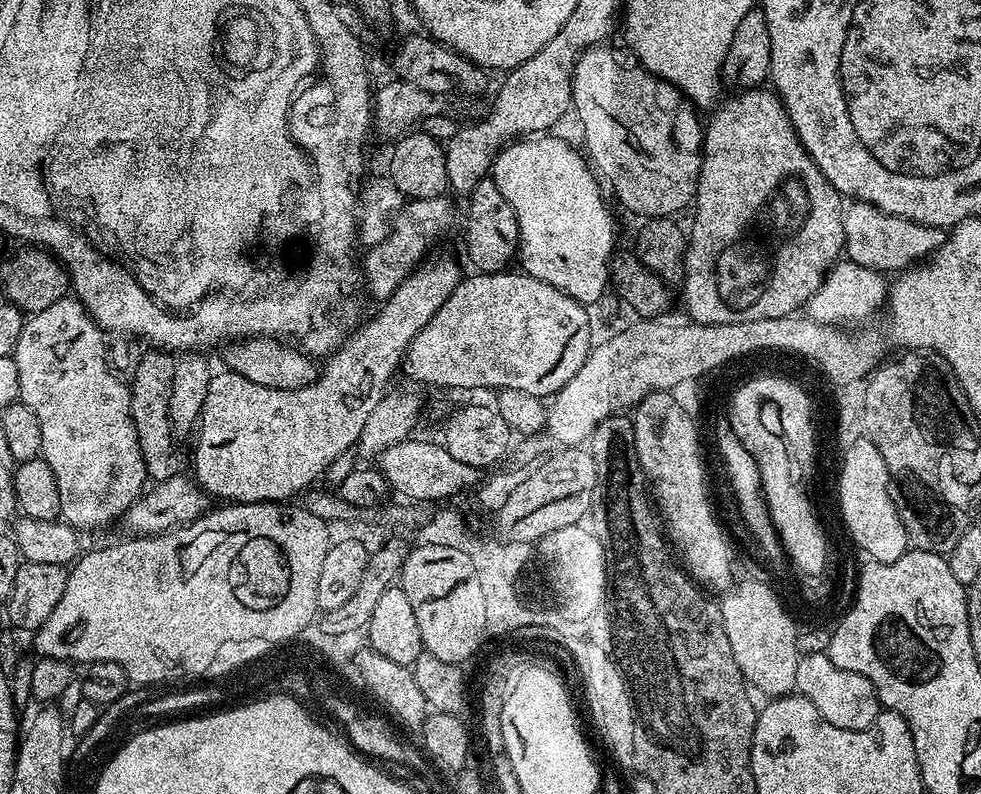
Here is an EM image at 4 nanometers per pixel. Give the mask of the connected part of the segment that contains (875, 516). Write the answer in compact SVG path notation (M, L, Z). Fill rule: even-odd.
M856 438L845 452L844 460L838 464L838 483L841 494L838 499L840 512L848 517L848 525L853 535L868 548L872 559L881 562L898 560L909 551L906 526L898 518L894 498L890 494L891 478L888 477L886 462L878 454L878 446L867 438Z

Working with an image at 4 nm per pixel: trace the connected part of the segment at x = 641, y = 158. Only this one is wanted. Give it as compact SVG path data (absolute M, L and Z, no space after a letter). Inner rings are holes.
M611 44L596 45L587 48L580 56L575 64L574 74L572 75L572 102L574 112L577 112L582 132L584 134L584 145L589 161L595 166L595 169L601 174L601 177L608 180L614 190L615 199L620 200L621 204L634 214L642 215L642 218L653 217L675 217L675 212L680 212L684 207L691 205L696 199L696 187L700 181L700 167L702 166L702 158L704 157L704 128L702 120L698 115L697 109L694 107L691 100L678 91L670 82L666 82L661 76L656 76L653 72L648 72L639 63L639 60L631 49L621 46L610 46Z

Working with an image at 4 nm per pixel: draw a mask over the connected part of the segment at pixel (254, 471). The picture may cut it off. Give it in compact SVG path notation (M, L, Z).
M440 260L437 264L428 264L429 262L421 262L416 265L416 269L412 271L411 276L407 276L398 286L398 290L394 290L394 294L390 294L390 298L383 301L379 305L380 309L365 322L364 325L353 327L341 339L340 343L335 345L332 357L325 362L324 368L317 375L311 384L302 386L300 389L269 389L266 386L255 385L250 379L243 377L242 374L229 370L217 371L209 380L207 387L205 404L202 406L198 427L194 432L196 438L196 453L193 454L192 460L190 456L190 468L196 471L194 480L204 489L209 497L221 496L221 501L235 502L237 504L263 504L265 502L288 502L293 498L299 497L313 487L323 477L327 468L343 451L351 449L353 446L359 445L360 435L362 434L362 426L366 426L366 418L370 418L370 413L374 410L374 406L378 406L378 402L382 402L386 393L389 391L388 383L392 380L392 375L399 369L404 361L405 354L408 353L410 342L422 330L422 326L426 326L426 322L430 322L430 318L434 318L434 314L438 314L438 310L442 306L442 302L446 302L446 298L450 298L450 294L454 294L454 290L460 284L462 279L462 271L456 264L451 264L448 260Z

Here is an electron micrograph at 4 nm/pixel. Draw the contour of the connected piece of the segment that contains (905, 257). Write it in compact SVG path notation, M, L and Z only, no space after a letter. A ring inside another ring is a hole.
M852 202L843 209L844 252L847 259L858 266L868 267L883 274L896 274L928 259L944 245L946 232L943 228L931 228L889 212L872 204Z

